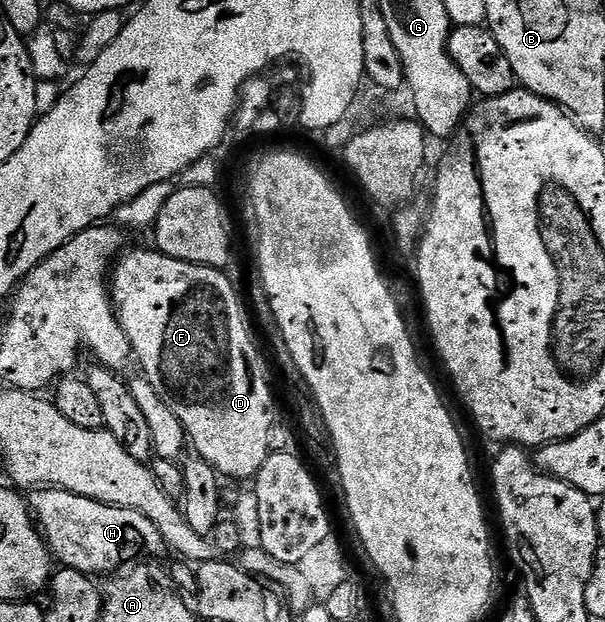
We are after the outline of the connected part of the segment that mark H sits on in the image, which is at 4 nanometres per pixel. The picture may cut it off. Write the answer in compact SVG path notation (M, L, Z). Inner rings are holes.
M39 487L32 493L35 494L29 497L29 508L41 530L43 540L47 543L48 550L60 566L76 569L78 573L88 575L111 573L114 569L121 568L126 561L141 556L142 553L164 552L165 546L161 531L157 531L157 527L153 527L153 523L149 523L149 519L145 519L145 515L137 511L129 511L93 499L85 499L81 495L73 495L64 489Z

